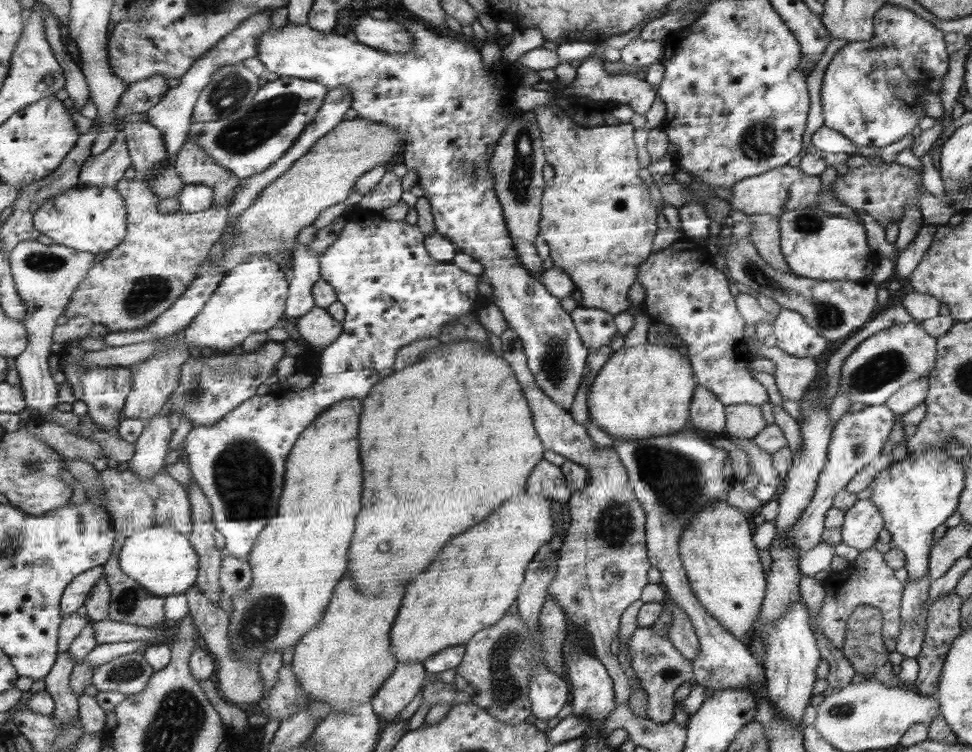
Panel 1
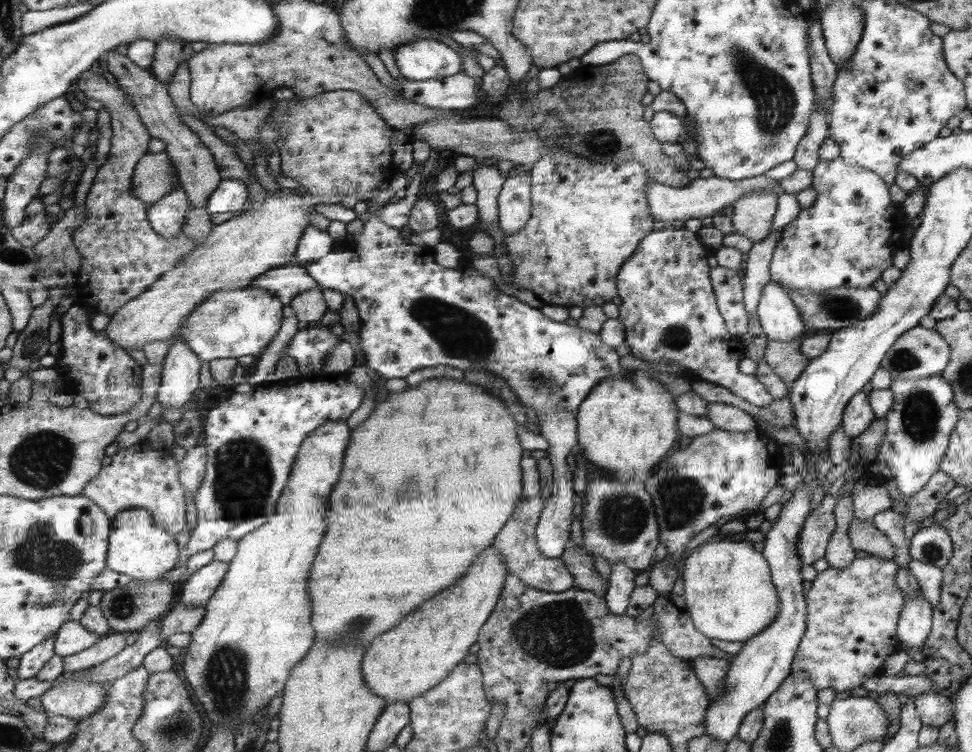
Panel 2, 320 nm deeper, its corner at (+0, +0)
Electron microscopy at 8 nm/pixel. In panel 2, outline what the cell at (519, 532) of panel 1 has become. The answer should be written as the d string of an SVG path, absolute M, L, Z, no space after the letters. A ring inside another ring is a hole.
M487 548L479 560L475 560L475 568L459 580L459 588L447 588L447 592L441 592L435 596L435 600L427 600L419 612L413 616L407 616L399 628L393 628L391 632L385 632L383 636L375 638L375 644L369 644L362 662L362 671L367 688L386 703L402 700L409 702L435 687L442 682L450 671L462 662L467 656L469 646L477 641L478 632L482 624L489 618L491 611L494 610L495 603L498 600L499 593L502 590L503 579L507 574L507 566L503 565L501 555L492 548Z

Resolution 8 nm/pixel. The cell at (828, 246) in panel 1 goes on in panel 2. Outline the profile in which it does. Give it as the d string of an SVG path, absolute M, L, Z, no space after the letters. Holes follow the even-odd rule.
M839 156L833 160L818 161L818 164L816 164L815 168L812 170L810 186L816 192L814 202L809 208L801 209L797 213L795 220L787 224L787 226L784 226L783 230L780 230L780 239L775 245L774 251L772 252L772 259L768 266L770 281L783 289L787 289L787 291L801 291L804 289L813 294L825 293L829 290L839 288L839 286L861 289L871 287L873 282L880 279L881 272L893 264L893 254L904 247L902 239L905 233L907 220L905 219L904 214L901 214L901 210L897 210L897 206L891 202L891 198L889 198L889 194L887 194L887 183L878 175L878 173L871 172L869 169L859 168L859 165Z

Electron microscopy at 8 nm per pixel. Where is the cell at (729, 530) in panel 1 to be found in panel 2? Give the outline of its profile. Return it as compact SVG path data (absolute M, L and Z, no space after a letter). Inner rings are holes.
M715 535L686 553L680 576L686 611L695 630L705 638L745 642L765 630L780 611L770 566L749 542L731 542L731 538Z

